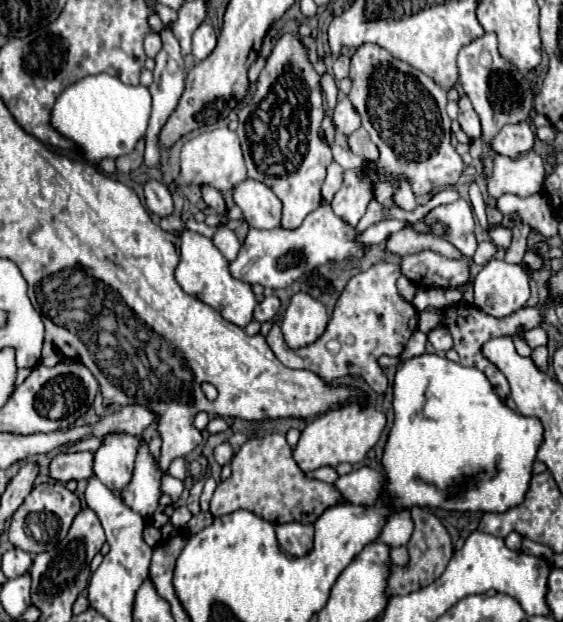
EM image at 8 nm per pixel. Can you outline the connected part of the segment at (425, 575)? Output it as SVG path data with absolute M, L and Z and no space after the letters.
M414 507L412 509L412 519L414 519L414 535L408 543L408 551L410 551L410 563L408 567L392 567L392 573L390 573L390 579L388 579L388 589L386 589L386 595L408 595L412 591L418 591L426 585L430 585L432 581L436 581L450 557L452 557L452 539L446 531L446 527L440 523L440 519L436 515L432 515L430 511L422 509L422 507Z

